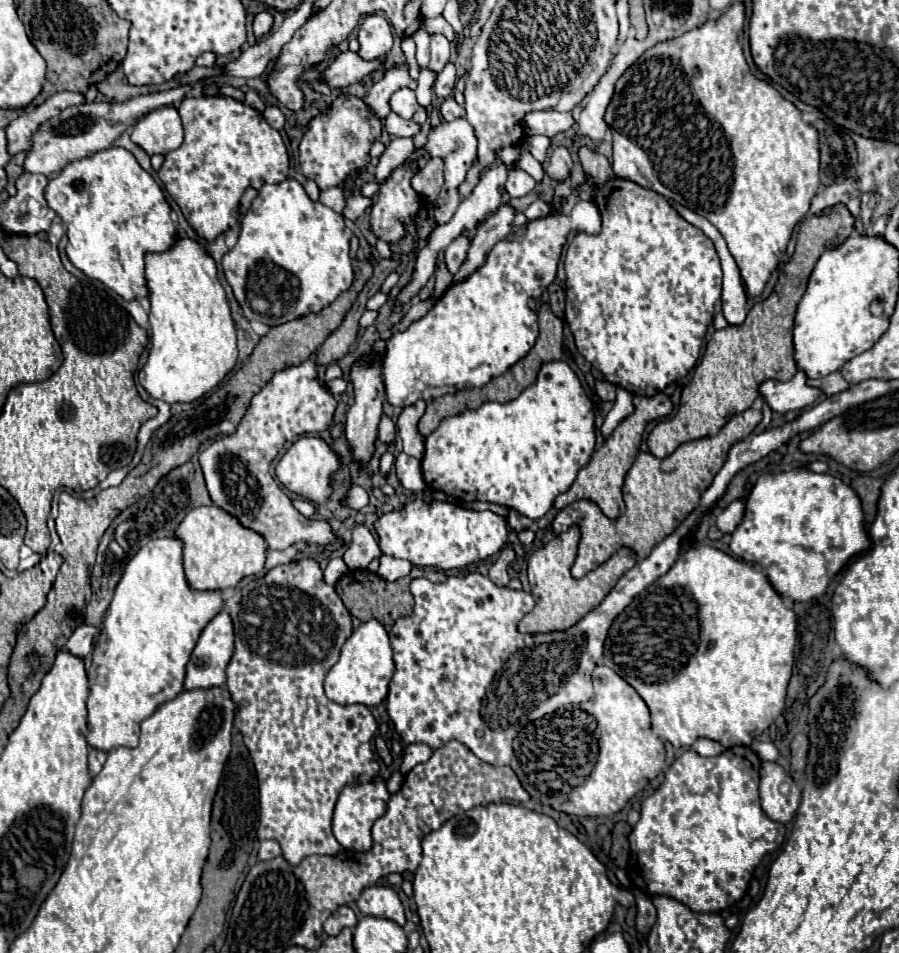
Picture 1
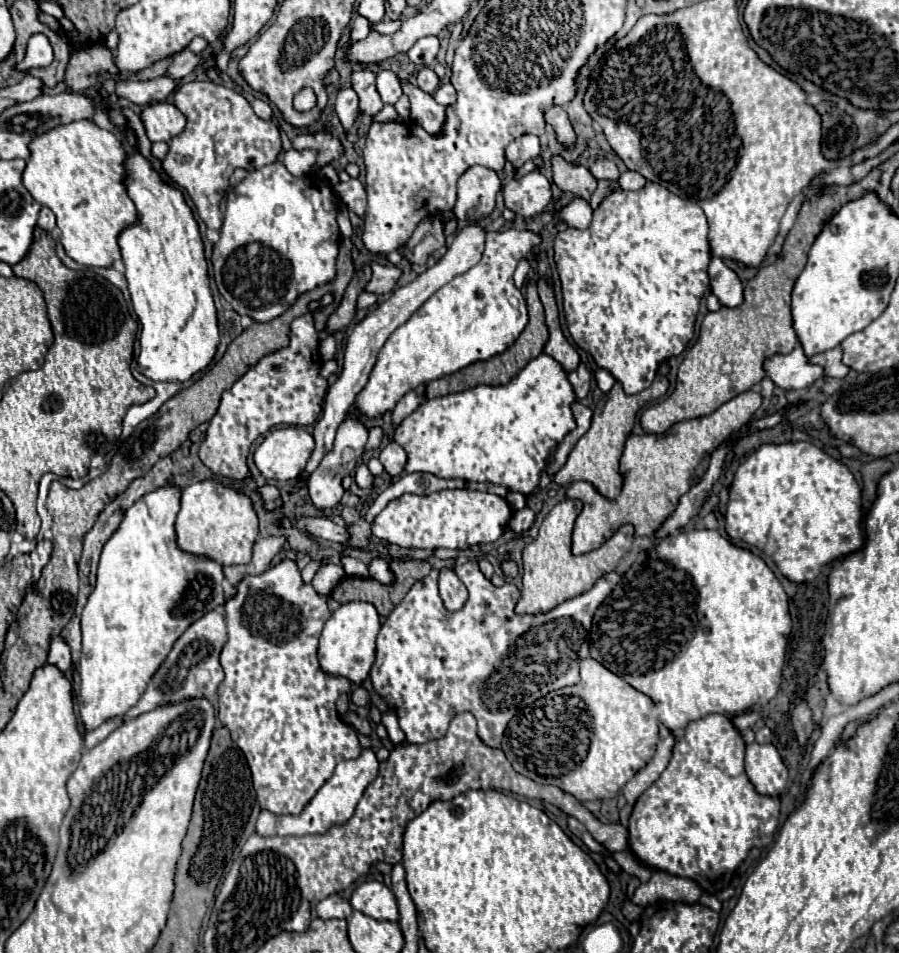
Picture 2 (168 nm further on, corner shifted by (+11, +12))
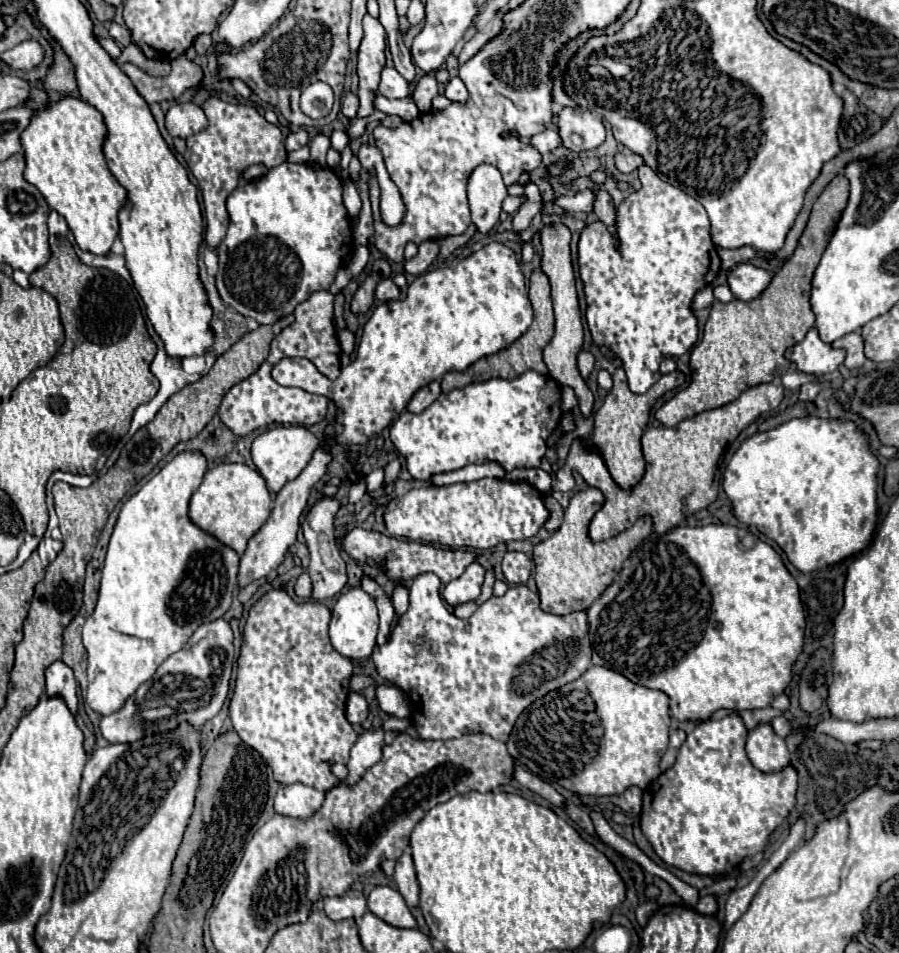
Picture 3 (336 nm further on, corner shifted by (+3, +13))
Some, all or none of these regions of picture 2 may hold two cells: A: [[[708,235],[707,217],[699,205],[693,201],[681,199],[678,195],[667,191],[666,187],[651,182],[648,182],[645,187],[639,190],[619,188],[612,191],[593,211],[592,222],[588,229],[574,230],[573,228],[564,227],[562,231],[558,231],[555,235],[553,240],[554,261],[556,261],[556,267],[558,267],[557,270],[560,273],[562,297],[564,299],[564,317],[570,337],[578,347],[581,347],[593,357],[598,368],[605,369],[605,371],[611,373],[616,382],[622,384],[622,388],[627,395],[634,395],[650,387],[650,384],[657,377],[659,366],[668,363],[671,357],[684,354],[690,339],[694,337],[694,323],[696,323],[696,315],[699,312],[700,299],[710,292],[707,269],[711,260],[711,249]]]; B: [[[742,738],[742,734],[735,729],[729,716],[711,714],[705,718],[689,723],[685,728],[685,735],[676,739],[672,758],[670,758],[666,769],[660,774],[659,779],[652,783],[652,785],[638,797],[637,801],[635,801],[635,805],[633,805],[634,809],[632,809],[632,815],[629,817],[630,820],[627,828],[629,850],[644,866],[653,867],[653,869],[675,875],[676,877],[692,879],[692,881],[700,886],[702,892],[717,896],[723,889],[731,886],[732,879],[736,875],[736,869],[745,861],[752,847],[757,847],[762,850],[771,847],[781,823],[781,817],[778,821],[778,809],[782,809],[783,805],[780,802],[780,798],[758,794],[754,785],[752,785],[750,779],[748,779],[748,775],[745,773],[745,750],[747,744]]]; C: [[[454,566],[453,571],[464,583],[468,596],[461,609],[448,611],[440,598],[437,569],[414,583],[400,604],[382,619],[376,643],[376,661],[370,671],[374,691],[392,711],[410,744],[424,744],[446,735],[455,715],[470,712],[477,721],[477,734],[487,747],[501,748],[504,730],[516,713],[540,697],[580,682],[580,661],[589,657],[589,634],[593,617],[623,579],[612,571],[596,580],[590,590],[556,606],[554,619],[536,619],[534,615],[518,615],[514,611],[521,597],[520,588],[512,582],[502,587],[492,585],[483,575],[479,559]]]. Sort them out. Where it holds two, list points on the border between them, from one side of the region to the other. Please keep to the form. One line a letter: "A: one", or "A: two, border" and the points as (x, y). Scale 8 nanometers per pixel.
A: one
B: one
C: one

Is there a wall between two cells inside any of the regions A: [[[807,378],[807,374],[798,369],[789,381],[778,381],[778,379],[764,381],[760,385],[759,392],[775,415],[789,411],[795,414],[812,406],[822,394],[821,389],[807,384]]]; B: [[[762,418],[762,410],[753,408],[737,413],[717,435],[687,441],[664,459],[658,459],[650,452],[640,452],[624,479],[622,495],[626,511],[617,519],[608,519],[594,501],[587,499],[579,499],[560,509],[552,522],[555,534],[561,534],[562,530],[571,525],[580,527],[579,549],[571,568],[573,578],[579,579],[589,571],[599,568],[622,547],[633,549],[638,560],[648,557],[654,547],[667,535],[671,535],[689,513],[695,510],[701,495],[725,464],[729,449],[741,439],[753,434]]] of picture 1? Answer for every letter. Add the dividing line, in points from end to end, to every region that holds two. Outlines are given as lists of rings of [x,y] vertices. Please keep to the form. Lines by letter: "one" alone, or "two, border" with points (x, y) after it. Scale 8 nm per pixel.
A: one
B: one

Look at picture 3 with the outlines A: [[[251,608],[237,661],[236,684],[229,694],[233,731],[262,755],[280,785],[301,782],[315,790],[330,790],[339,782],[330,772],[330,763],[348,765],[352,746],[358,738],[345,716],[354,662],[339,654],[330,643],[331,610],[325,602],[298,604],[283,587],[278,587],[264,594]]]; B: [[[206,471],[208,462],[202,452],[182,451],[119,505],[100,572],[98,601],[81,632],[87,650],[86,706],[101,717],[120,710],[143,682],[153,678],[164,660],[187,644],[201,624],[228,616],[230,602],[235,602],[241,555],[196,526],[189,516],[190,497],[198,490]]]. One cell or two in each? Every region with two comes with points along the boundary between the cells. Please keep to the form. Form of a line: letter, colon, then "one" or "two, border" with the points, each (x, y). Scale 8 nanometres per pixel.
A: one
B: one

